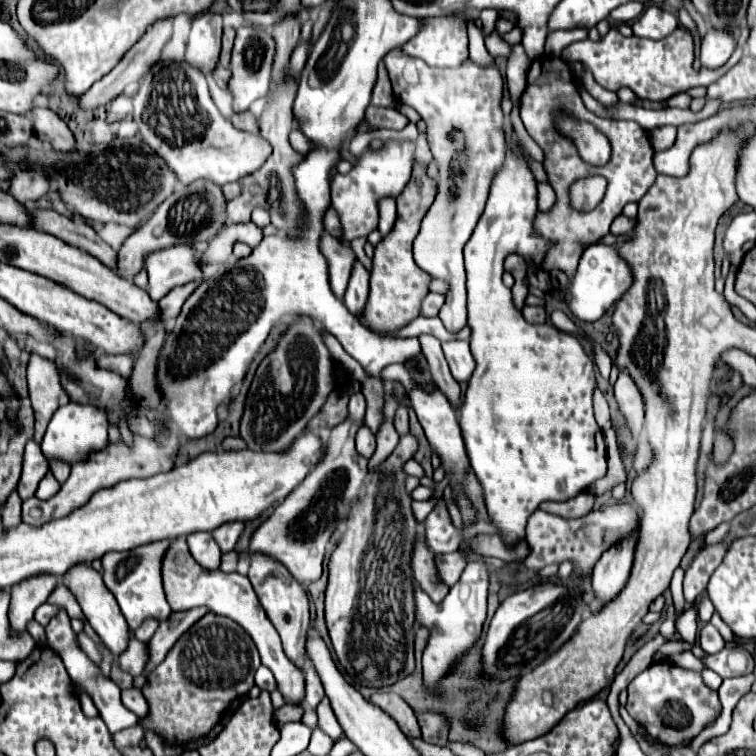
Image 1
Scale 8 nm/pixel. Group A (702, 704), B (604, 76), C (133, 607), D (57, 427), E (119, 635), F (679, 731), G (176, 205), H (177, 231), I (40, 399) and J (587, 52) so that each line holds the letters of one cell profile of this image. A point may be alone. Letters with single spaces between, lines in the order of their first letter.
A F
B J
C
D
E
G H
I

